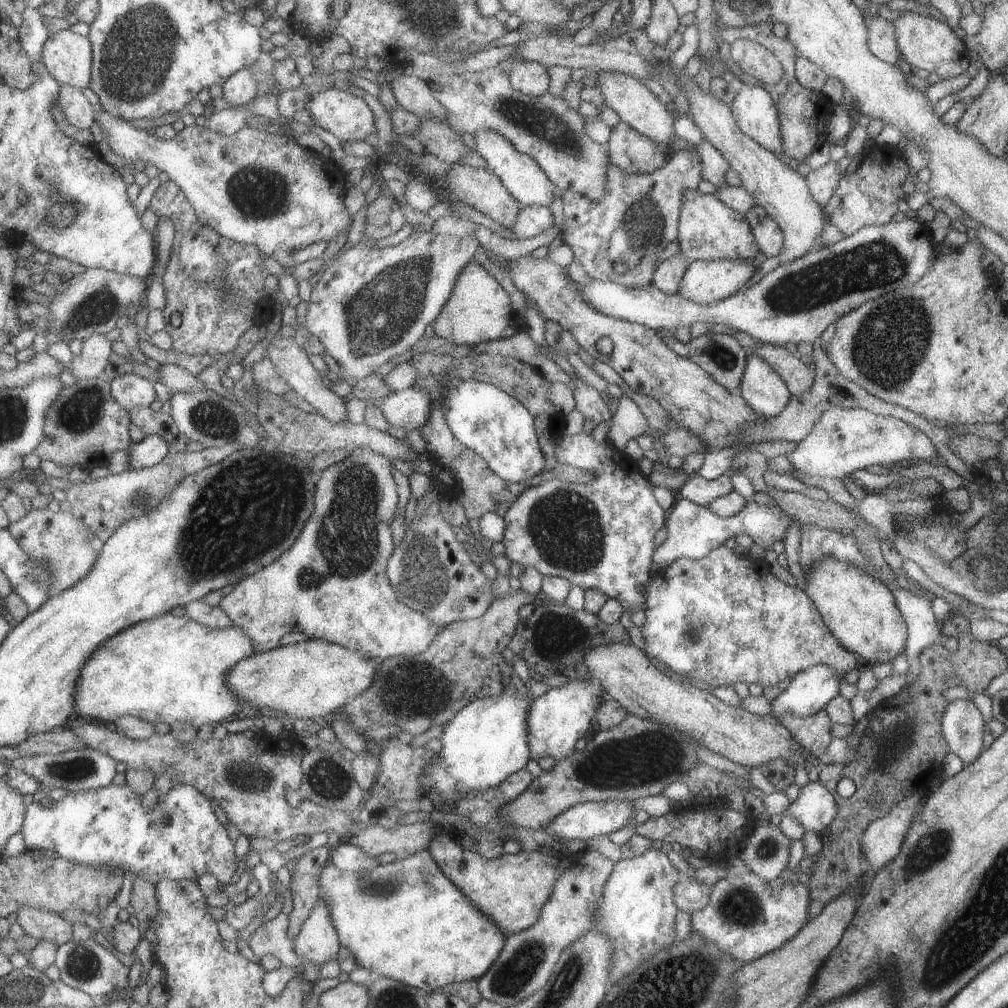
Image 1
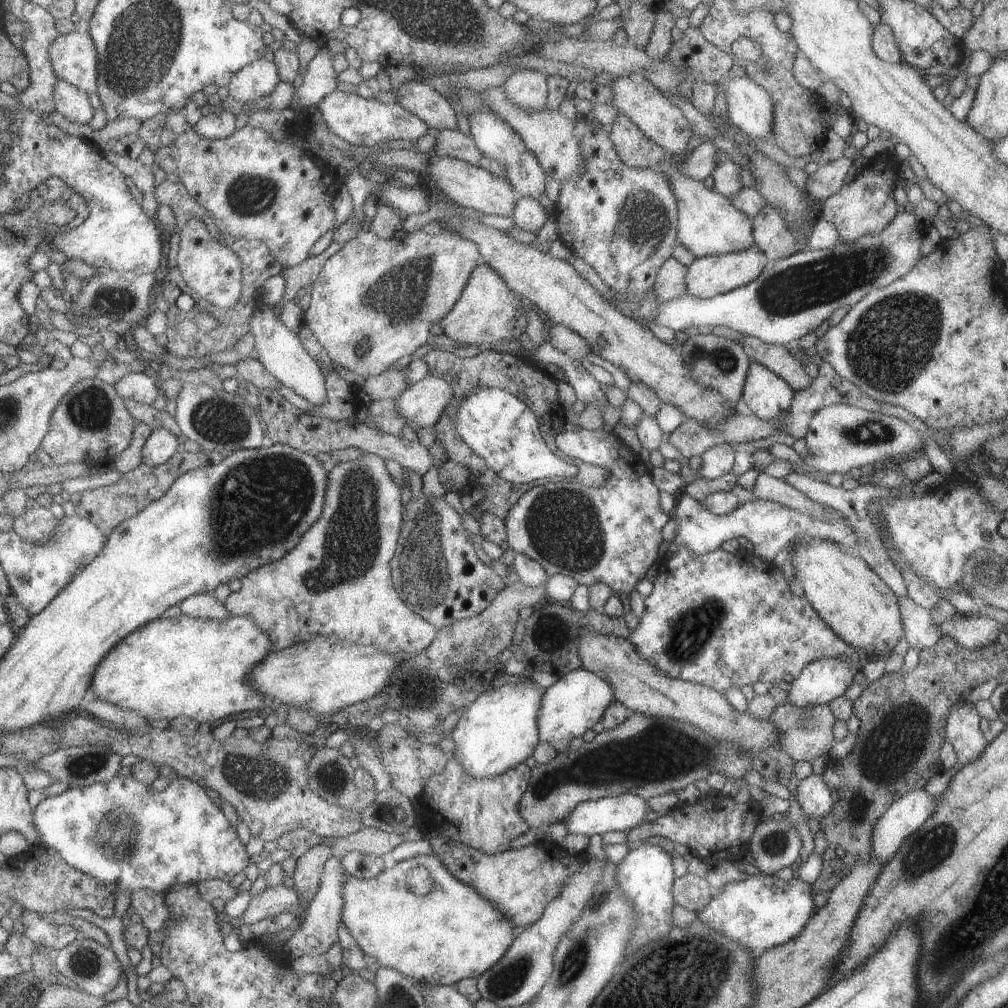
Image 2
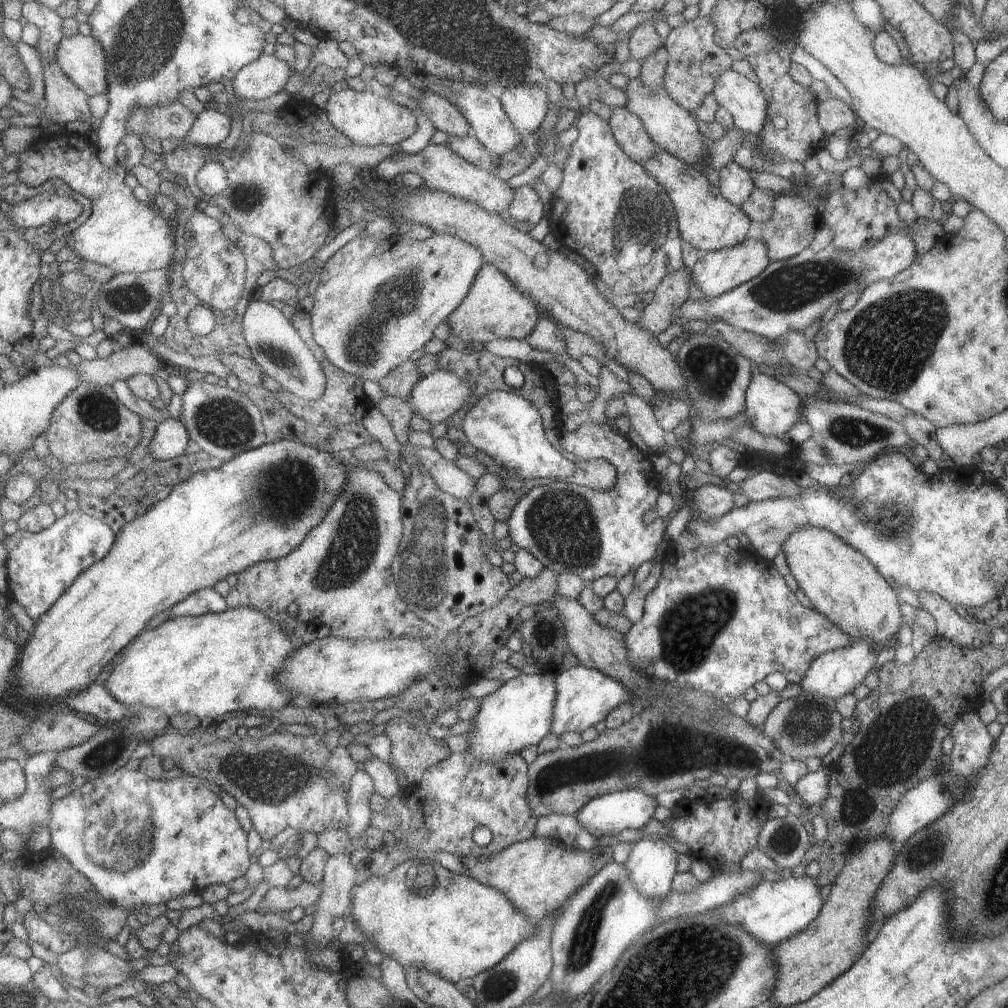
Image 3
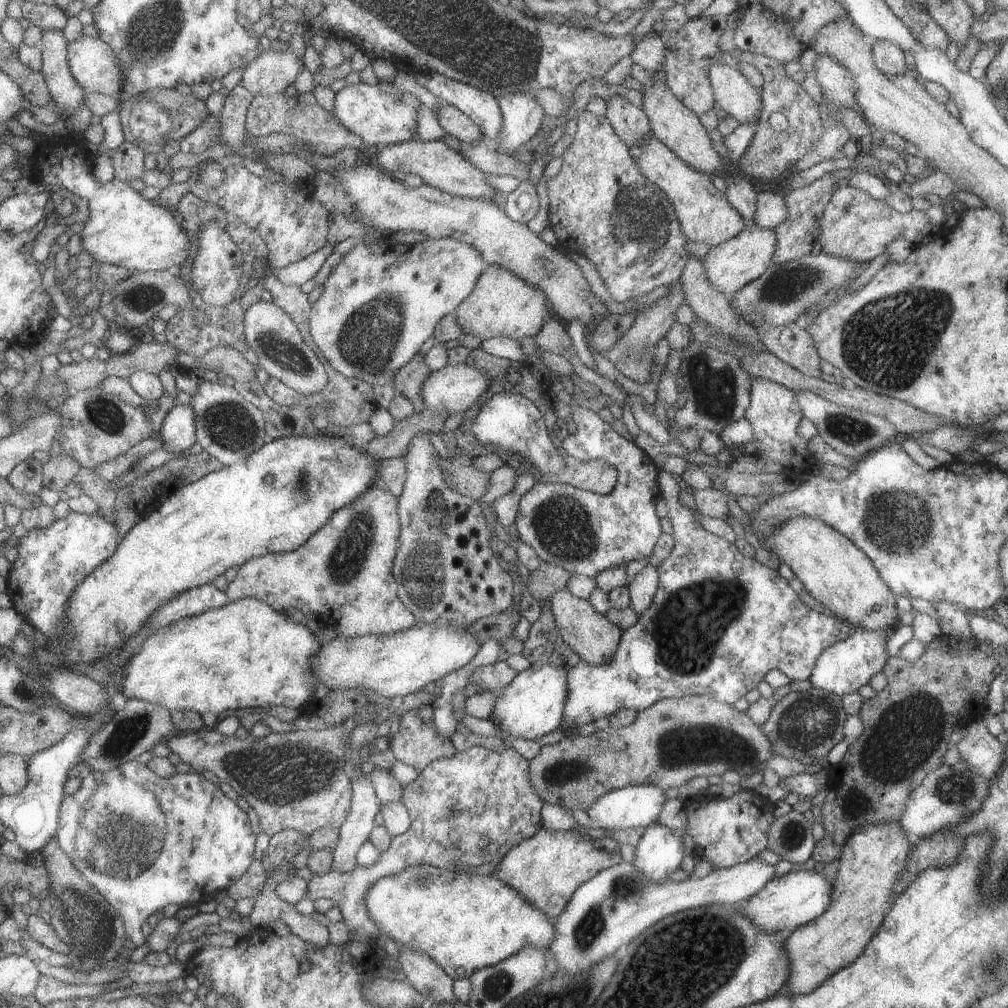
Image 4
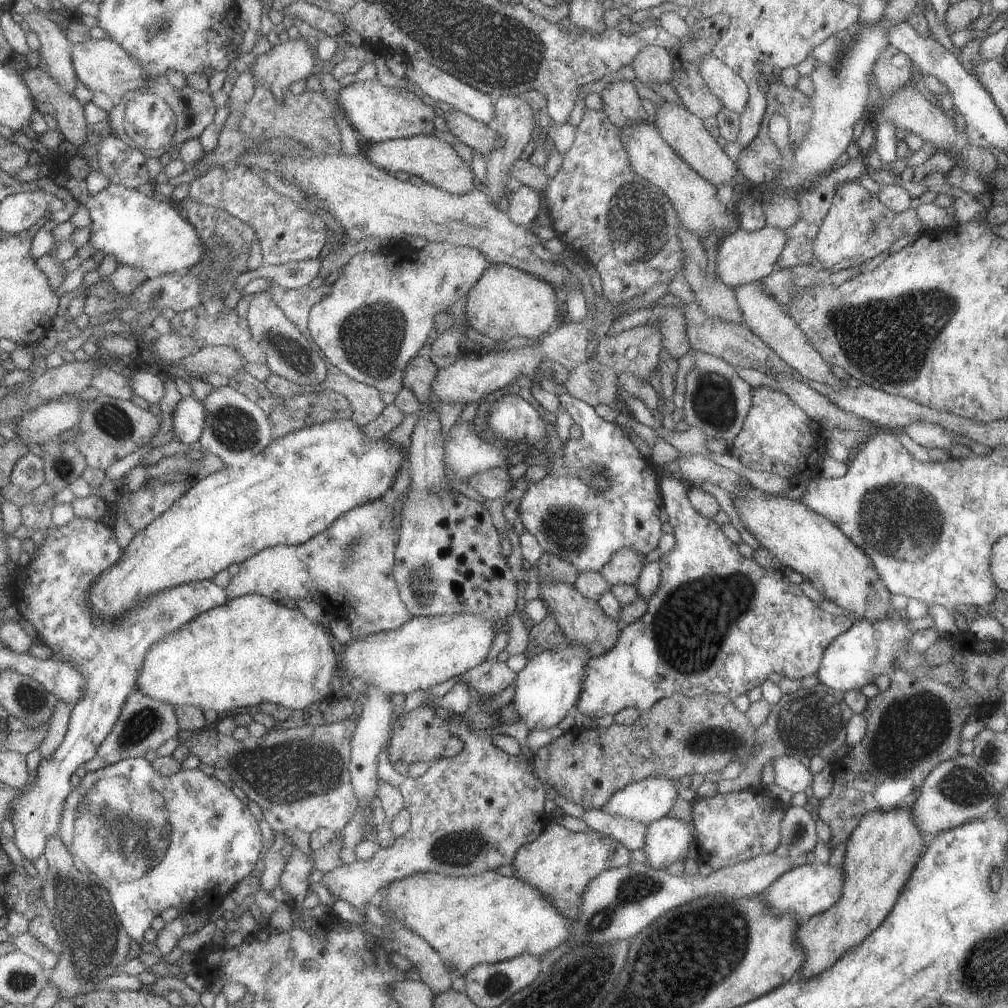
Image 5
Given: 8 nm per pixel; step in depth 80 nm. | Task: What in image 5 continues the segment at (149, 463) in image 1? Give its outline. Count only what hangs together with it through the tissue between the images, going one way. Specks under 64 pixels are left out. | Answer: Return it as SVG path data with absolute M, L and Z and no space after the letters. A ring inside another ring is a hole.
M195 396L182 398L173 411L174 439L185 445L200 443L204 435L207 408L205 402Z

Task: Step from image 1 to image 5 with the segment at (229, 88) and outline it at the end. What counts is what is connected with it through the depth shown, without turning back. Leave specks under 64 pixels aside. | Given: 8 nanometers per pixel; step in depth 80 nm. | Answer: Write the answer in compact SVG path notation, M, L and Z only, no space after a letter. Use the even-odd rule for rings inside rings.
M301 36L271 47L268 53L259 55L253 68L257 85L267 86L279 96L291 83L309 76L315 64L320 62L315 49L309 48L309 43Z

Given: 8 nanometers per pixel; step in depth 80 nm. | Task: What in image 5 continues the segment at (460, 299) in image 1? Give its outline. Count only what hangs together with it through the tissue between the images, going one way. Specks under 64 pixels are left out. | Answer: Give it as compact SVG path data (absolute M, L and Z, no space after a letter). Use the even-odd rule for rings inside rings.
M504 263L491 264L462 302L467 327L495 341L514 336L541 338L564 319L562 297L558 297L551 284Z

